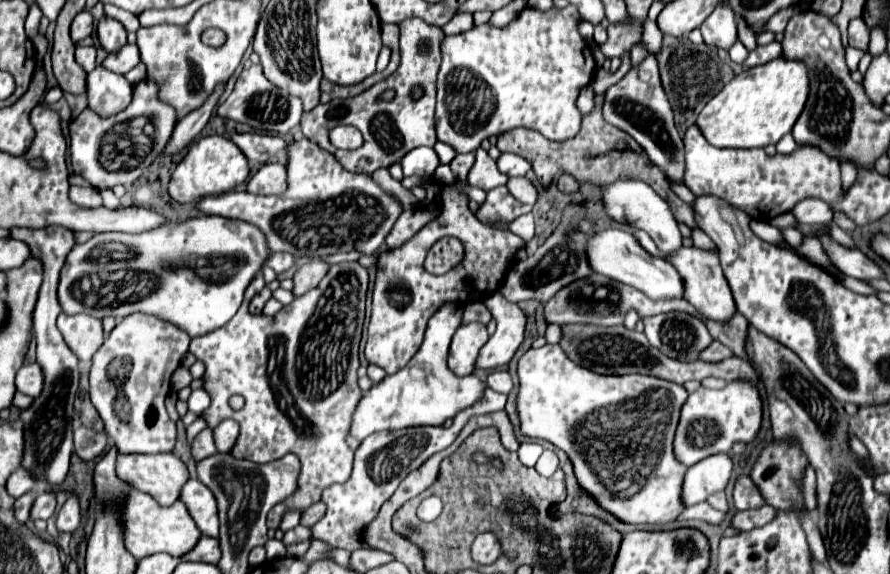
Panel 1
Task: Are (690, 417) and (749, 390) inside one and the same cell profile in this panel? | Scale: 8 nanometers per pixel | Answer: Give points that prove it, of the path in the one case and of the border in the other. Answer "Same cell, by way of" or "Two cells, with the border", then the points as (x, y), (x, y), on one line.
Same cell, by way of (712, 411)

